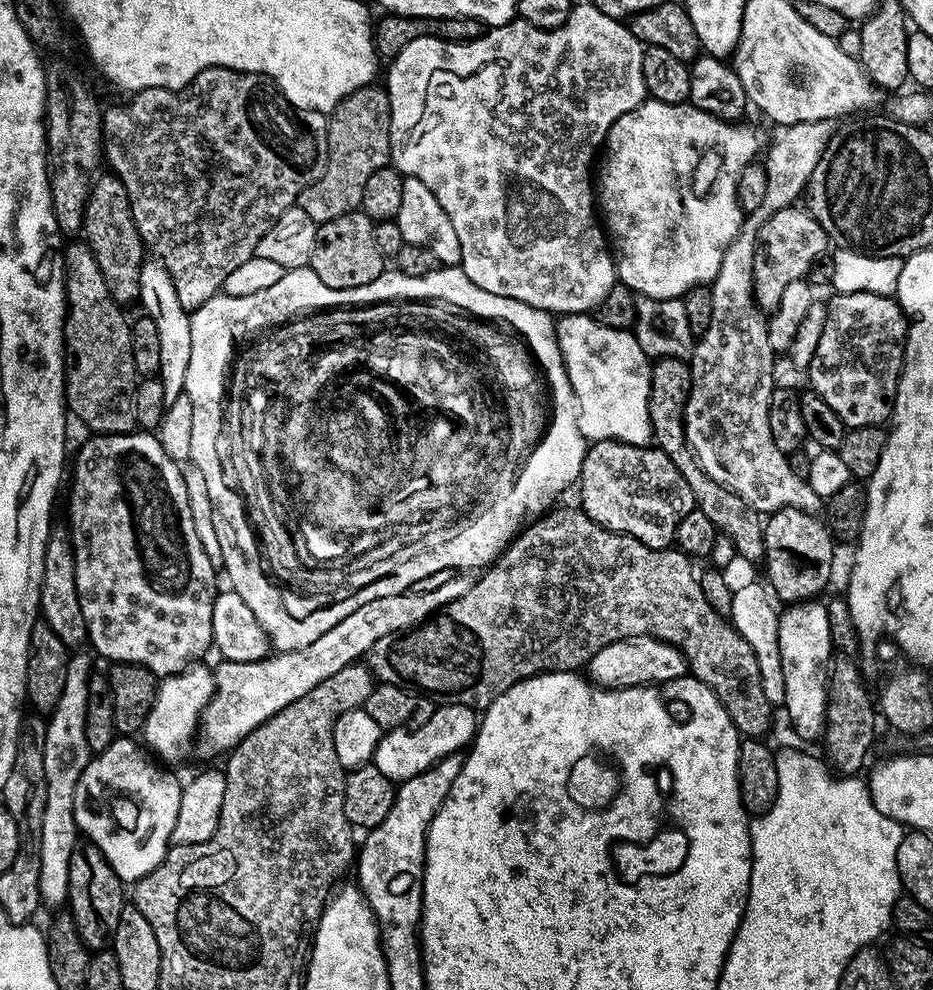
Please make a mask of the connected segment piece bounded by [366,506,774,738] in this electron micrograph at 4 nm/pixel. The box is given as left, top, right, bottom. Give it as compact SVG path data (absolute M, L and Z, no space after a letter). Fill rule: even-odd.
M576 506L556 508L522 532L501 551L491 566L479 573L480 577L475 577L472 589L463 598L446 605L413 628L386 634L386 638L378 638L378 642L370 646L366 663L379 683L393 684L405 692L423 694L436 702L483 710L503 692L510 690L510 686L541 672L552 672L558 656L564 656L564 660L574 658L587 665L588 660L610 642L628 640L631 636L653 636L673 644L683 654L688 661L689 673L720 699L741 737L768 736L774 705L762 691L758 658L754 658L750 642L746 642L746 638L742 638L742 634L738 634L731 623L710 606L702 594L697 573L692 573L693 561L683 552L651 548L632 536L612 532L596 524ZM618 590L620 594L636 594L636 616L642 618L636 620L636 624L626 620L626 616L622 618L622 614L620 618L610 614L610 598L614 598ZM600 626L606 626L604 640L598 632Z

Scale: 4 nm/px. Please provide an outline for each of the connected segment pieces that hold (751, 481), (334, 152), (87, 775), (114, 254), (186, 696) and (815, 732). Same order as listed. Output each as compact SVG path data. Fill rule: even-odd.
M819 120L790 124L777 131L780 133L777 134L776 141L769 146L768 157L763 157L762 160L766 170L766 198L762 198L762 206L758 206L758 210L747 213L744 223L740 225L740 233L736 235L734 242L730 242L722 258L722 266L710 285L714 315L710 317L710 326L706 334L702 334L695 341L690 357L692 389L684 407L685 441L706 475L714 482L729 488L759 514L771 514L780 508L800 508L804 512L816 514L822 508L822 500L818 494L811 489L807 479L800 477L795 468L792 468L786 453L774 446L774 438L770 434L768 411L774 387L772 375L775 374L776 368L772 365L774 353L768 337L768 321L752 294L752 267L758 230L775 212L793 207L799 201L796 199L805 195L808 180L814 174L814 166L818 166L818 158L822 158L837 127L835 120Z
M375 83L354 90L328 116L328 157L326 170L306 190L302 190L298 207L306 210L317 226L330 222L347 212L360 208L362 190L378 170L389 167L392 158L390 146L390 98L387 87L376 88Z
M117 738L110 746L106 746L106 750L95 753L89 759L86 770L82 770L82 778L78 778L78 786L74 790L74 822L77 829L96 844L98 850L102 850L106 862L110 862L121 882L141 880L164 861L164 855L170 847L174 822L178 818L182 787L181 781L176 781L166 769L159 768L164 766L132 740L135 739Z
M101 171L93 179L84 211L82 236L98 261L98 270L102 270L102 279L106 281L106 290L110 290L110 298L121 306L135 305L140 299L140 266L146 259L146 249L132 217L126 186L122 186L111 171Z
M200 662L193 663L185 672L163 677L156 689L152 708L144 720L142 737L144 736L145 741L143 740L143 743L161 761L182 759L184 743L188 739L190 739L189 741L193 739L200 723L200 716L203 714L206 705L212 701L215 692L216 678L213 669L211 667L203 668Z
M813 598L792 602L785 612L779 613L778 654L782 658L782 682L786 682L786 694L782 708L789 712L790 722L804 742L810 742L824 731L824 711L828 701L828 670L832 658L832 639L830 638L830 618L828 605L823 599Z

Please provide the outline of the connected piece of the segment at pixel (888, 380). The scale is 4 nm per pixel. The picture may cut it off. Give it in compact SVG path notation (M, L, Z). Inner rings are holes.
M836 292L832 301L827 301L826 326L822 326L822 338L818 338L818 350L808 364L806 375L811 391L817 392L842 418L848 428L861 428L867 424L879 425L880 407L884 400L891 401L896 394L896 384L900 381L900 371L904 365L904 339L908 336L909 319L892 296L873 292Z

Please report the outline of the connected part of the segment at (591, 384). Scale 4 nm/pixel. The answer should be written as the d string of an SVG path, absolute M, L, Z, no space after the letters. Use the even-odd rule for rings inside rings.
M588 314L561 315L555 326L568 381L576 395L576 421L585 441L620 440L623 444L651 445L654 437L648 399L652 364L635 335L601 324Z

